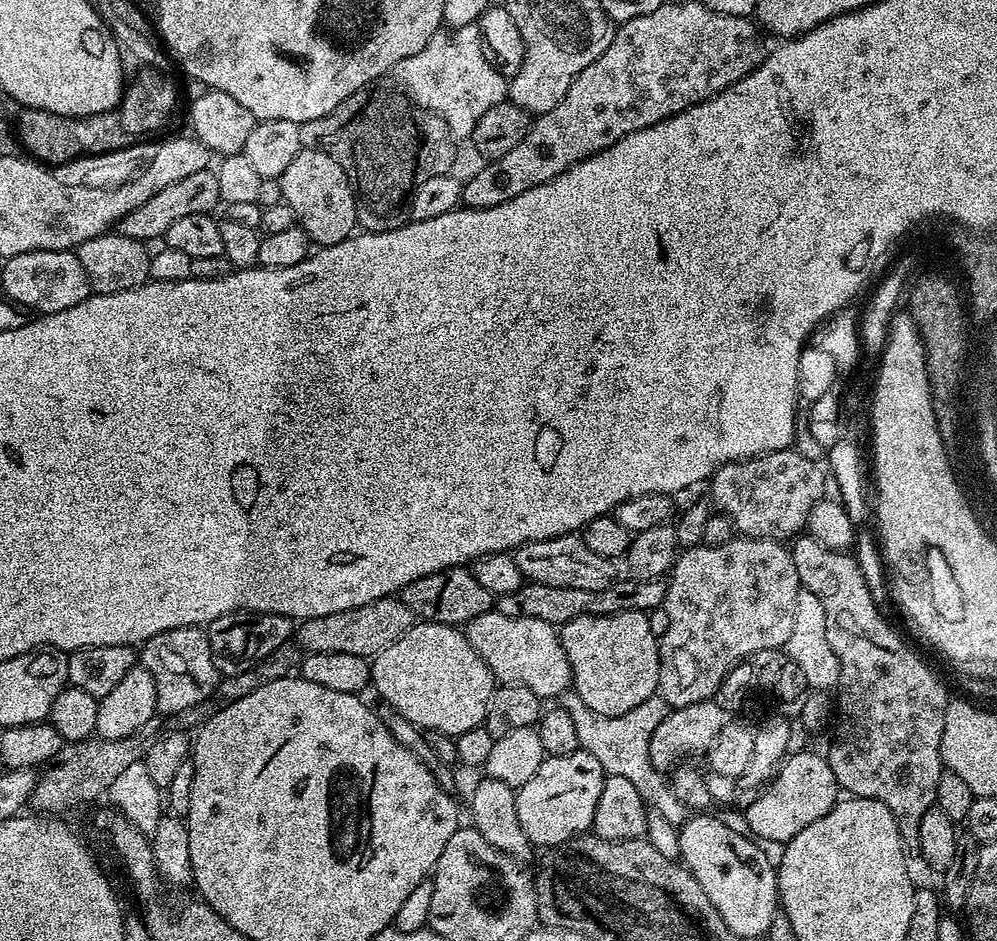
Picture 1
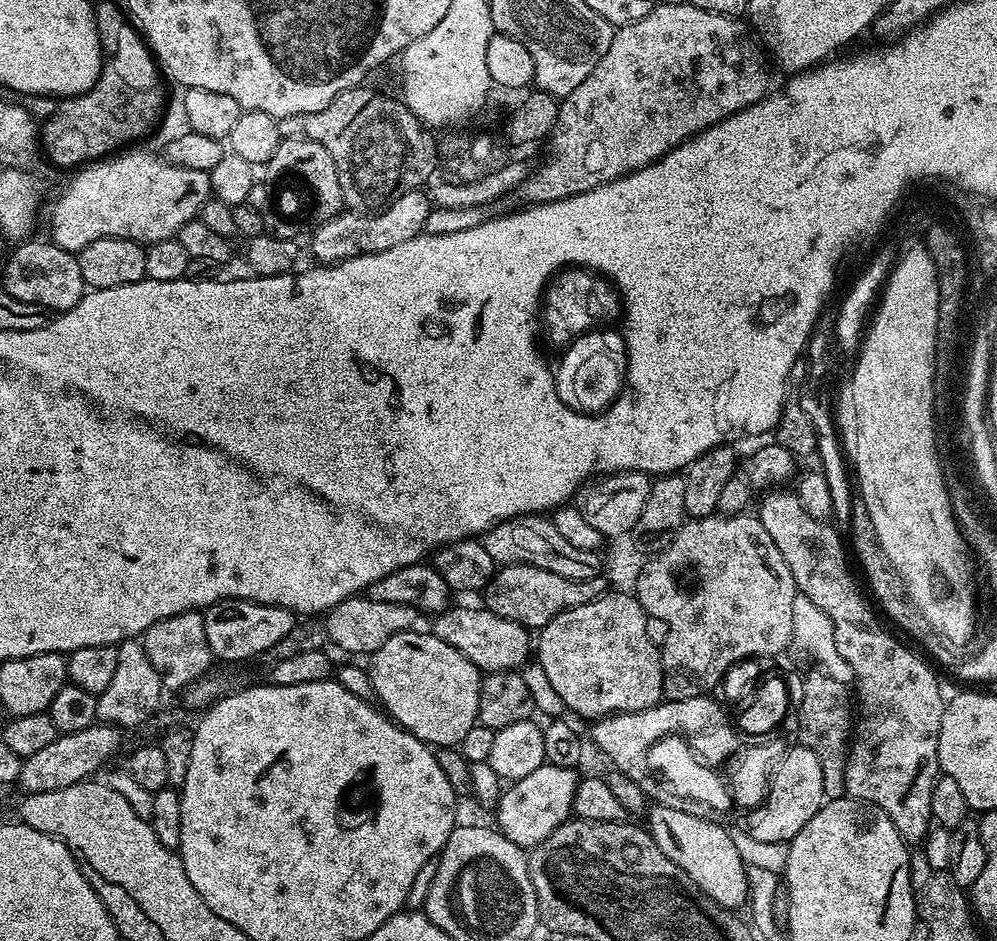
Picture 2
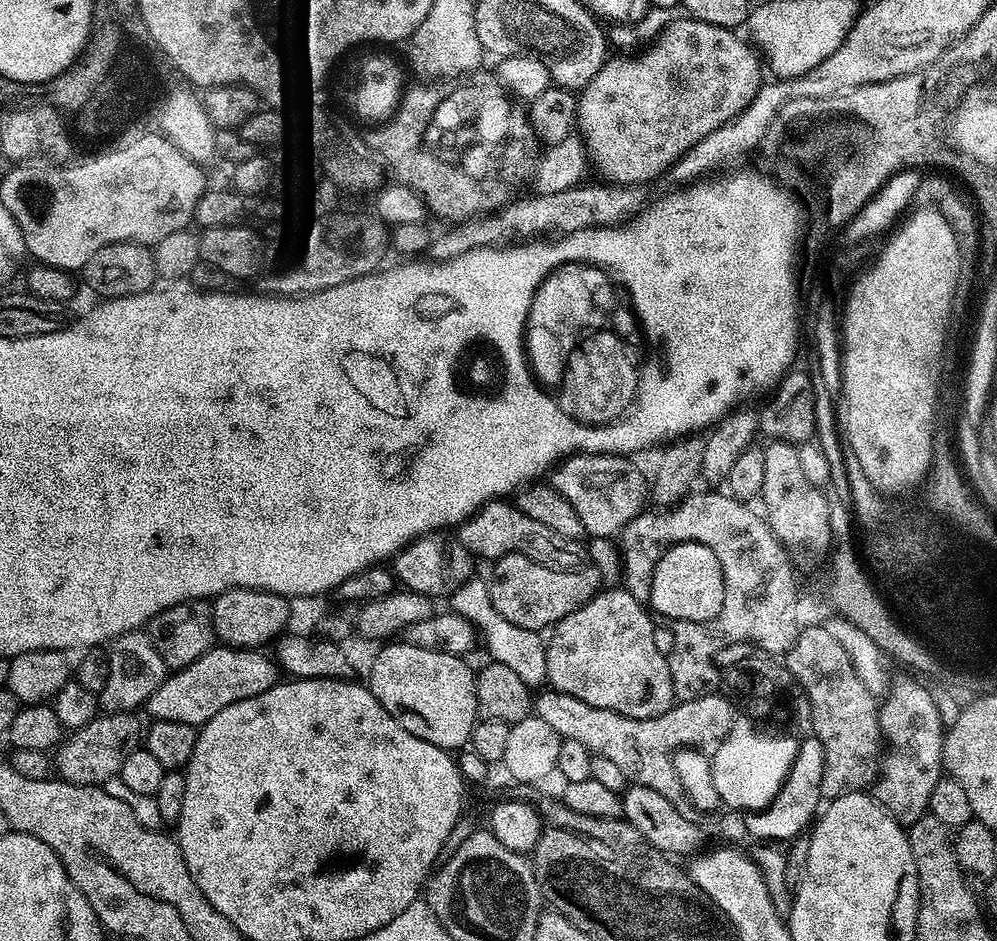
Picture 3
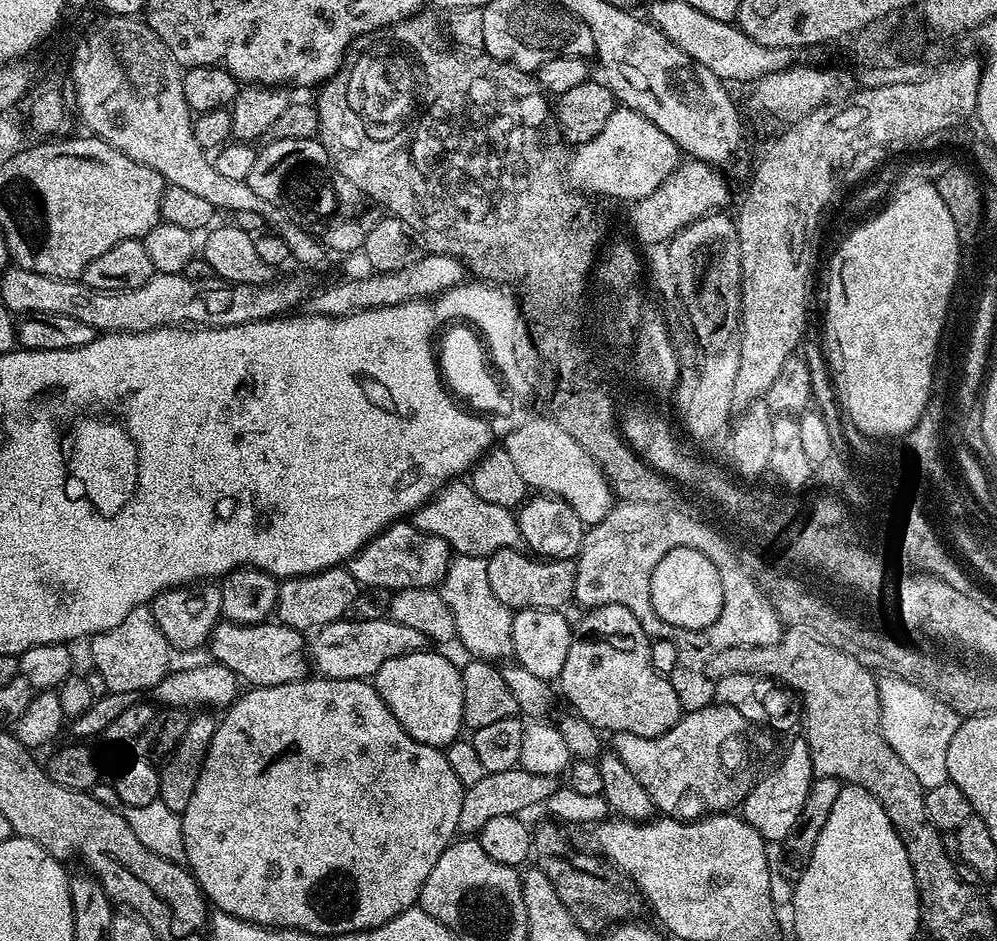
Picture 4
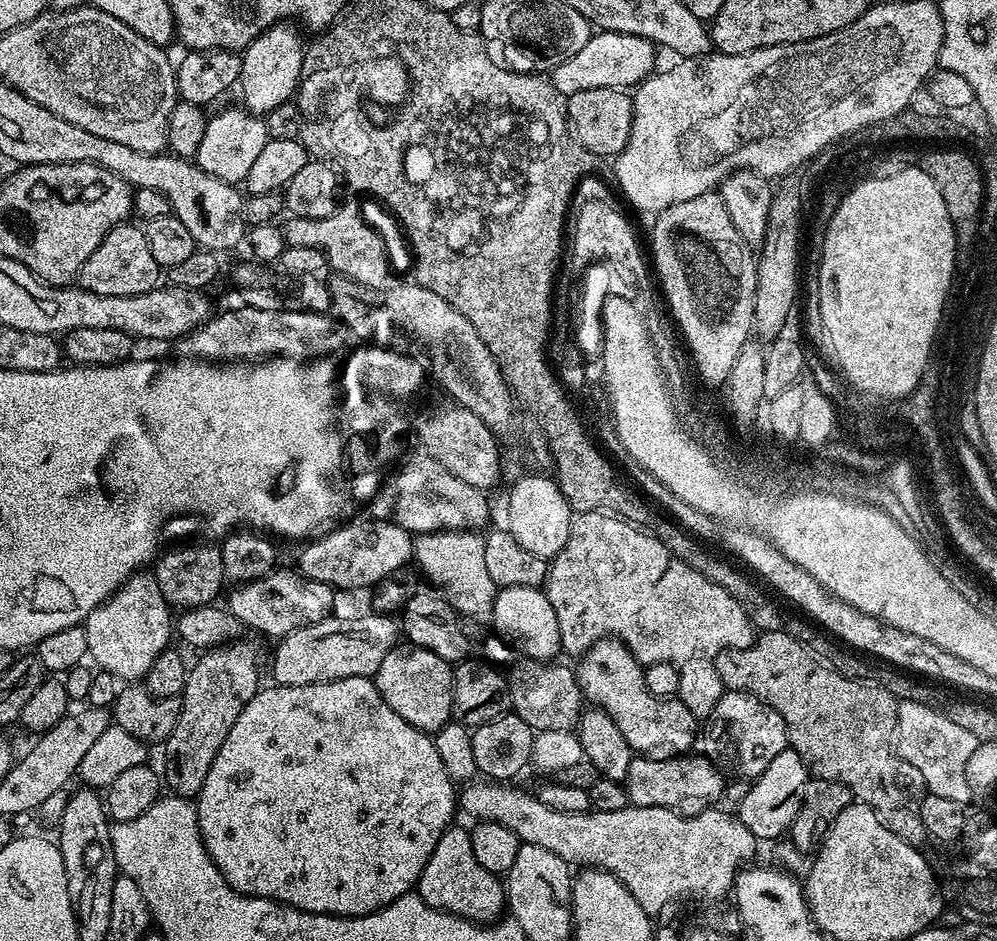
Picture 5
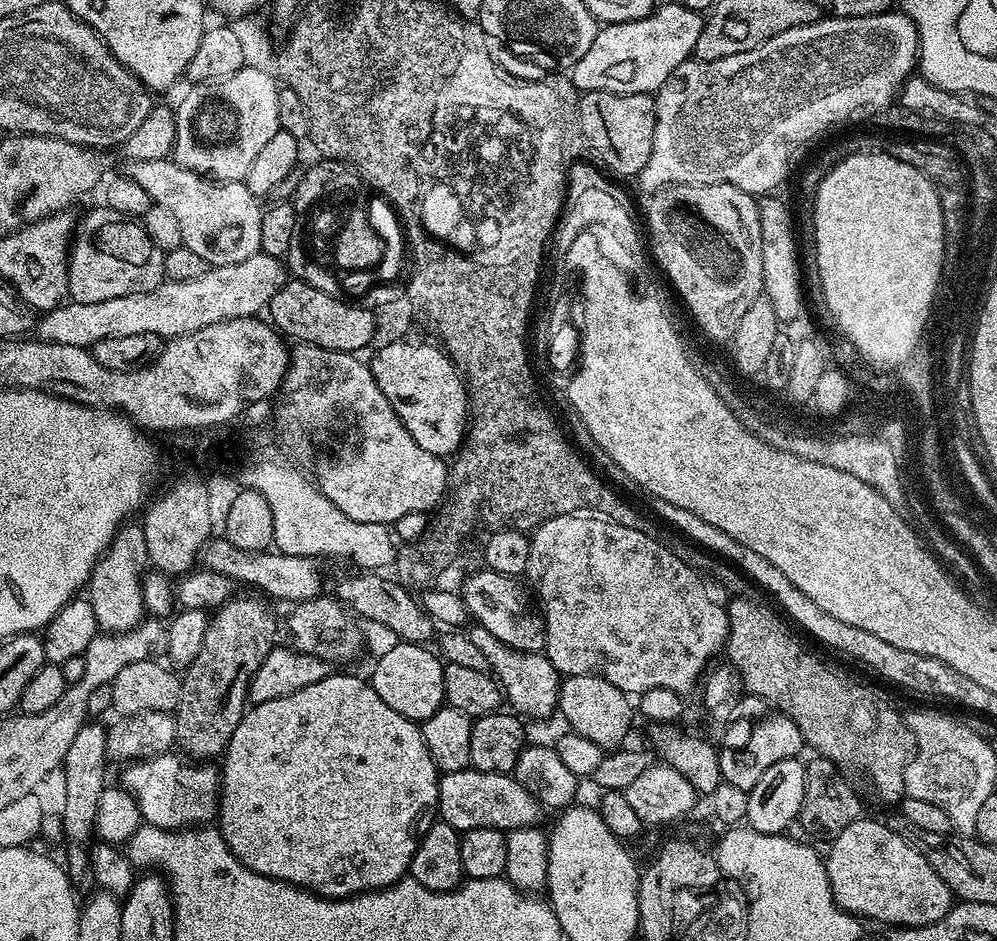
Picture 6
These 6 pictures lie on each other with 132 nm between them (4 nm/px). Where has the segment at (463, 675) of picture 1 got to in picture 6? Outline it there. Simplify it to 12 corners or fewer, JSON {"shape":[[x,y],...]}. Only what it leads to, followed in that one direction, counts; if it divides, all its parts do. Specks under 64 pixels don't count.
{"shape":[[399,642],[375,657],[373,690],[411,720],[445,707],[444,665]]}

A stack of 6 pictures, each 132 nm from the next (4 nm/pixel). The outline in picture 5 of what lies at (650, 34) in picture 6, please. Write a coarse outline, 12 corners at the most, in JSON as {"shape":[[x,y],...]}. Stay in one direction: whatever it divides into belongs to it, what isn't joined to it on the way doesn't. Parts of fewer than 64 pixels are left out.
{"shape":[[597,31],[550,79],[558,91],[635,89],[657,45]]}

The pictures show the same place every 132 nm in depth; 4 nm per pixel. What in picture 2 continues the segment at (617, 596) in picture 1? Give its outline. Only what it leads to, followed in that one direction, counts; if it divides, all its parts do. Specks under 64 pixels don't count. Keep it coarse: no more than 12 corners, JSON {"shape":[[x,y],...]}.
{"shape":[[506,564],[483,607],[529,630],[609,591],[603,575],[571,580]]}

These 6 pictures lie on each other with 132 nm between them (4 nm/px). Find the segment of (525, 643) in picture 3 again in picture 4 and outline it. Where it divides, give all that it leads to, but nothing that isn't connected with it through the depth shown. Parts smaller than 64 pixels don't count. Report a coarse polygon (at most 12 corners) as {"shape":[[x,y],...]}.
{"shape":[[453,555],[438,585],[467,655],[513,655],[514,612],[483,556]]}

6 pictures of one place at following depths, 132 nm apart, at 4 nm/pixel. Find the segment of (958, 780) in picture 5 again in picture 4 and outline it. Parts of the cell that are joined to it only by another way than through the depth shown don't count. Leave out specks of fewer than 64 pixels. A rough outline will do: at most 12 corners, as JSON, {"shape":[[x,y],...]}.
{"shape":[[897,676],[880,685],[880,733],[924,789],[949,783],[961,717]]}

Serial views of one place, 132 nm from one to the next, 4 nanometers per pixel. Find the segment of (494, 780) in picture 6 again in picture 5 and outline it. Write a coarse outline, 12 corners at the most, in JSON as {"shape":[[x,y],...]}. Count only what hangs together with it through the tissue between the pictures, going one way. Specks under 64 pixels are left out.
{"shape":[[508,782],[458,808],[570,866],[614,874],[653,918],[720,900],[756,852],[739,815],[566,814]]}

